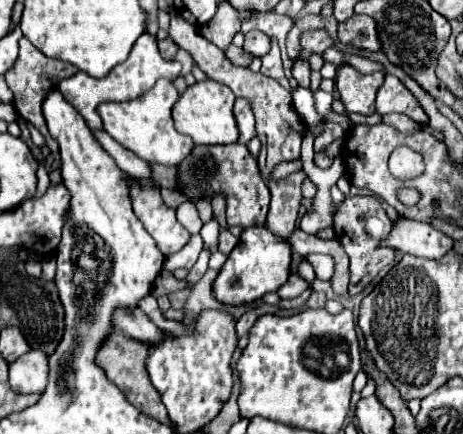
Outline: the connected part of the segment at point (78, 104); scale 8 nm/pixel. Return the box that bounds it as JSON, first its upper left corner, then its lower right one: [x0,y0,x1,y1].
[58,33,182,129]

